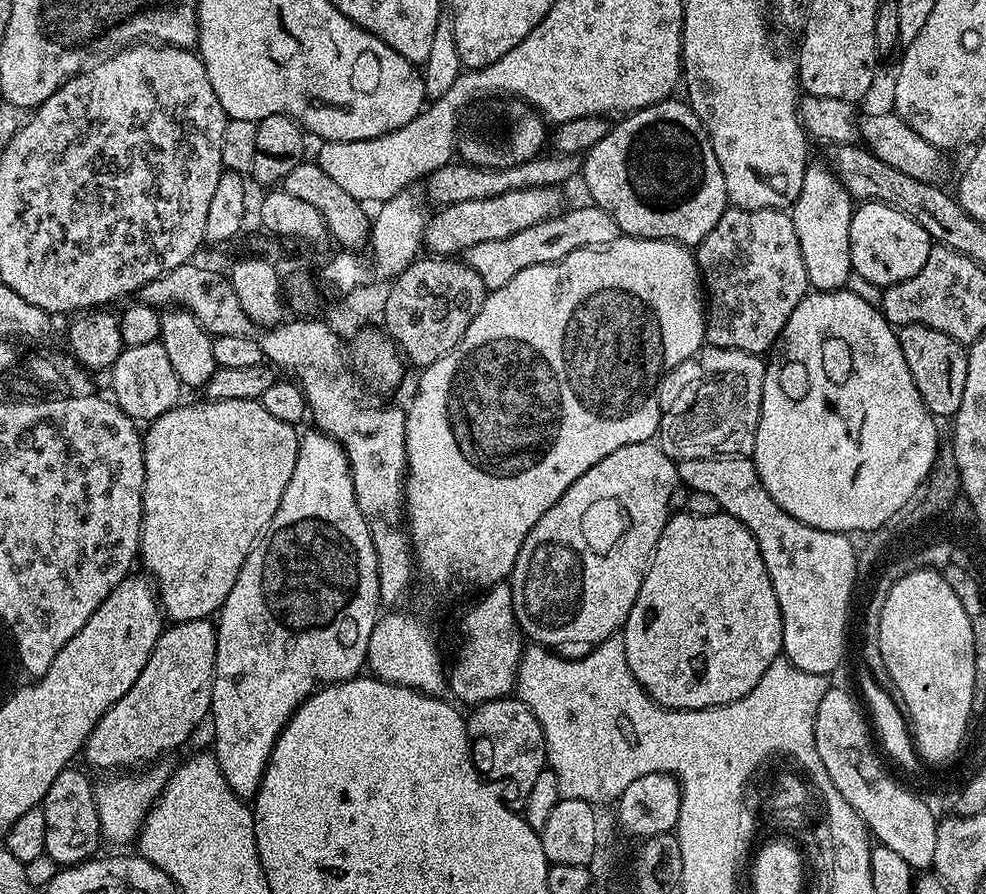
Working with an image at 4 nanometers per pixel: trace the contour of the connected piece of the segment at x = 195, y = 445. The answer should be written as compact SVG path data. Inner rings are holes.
M205 399L204 404L187 404L181 403L175 408L171 408L166 414L162 414L157 420L151 421L147 425L146 431L143 433L144 441L144 513L142 514L142 526L140 527L140 551L139 559L144 560L143 571L154 581L158 589L158 599L165 617L169 616L169 621L179 622L181 620L206 620L215 617L220 611L220 607L226 602L226 598L230 594L230 590L234 590L234 582L238 578L238 574L242 570L242 566L246 562L246 558L252 553L252 549L256 547L261 539L262 533L267 529L268 523L274 518L274 514L278 510L278 502L282 502L282 494L286 490L286 482L290 482L290 474L294 474L294 462L298 458L298 446L300 445L300 436L297 429L293 425L286 422L278 422L278 418L274 418L274 414L269 414L259 400L209 400Z

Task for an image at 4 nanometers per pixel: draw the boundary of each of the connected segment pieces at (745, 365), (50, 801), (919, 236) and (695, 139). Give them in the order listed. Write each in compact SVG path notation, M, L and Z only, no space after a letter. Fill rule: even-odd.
M701 347L700 369L660 413L660 449L677 462L715 456L751 457L762 410L765 361L755 352Z
M69 766L54 778L42 805L46 818L46 846L44 855L49 856L58 866L82 864L91 860L101 851L102 833L96 809L94 780L76 766Z
M877 200L861 203L852 213L850 258L853 273L866 278L866 282L874 282L880 288L889 288L892 284L906 282L906 278L914 278L914 274L926 266L926 258L932 247L932 237L922 230L922 226L918 226L914 218Z
M676 99L659 100L657 104L640 108L637 112L627 113L623 118L617 119L620 121L609 127L606 138L602 138L602 142L594 142L589 152L583 153L582 179L584 178L584 188L588 191L589 198L592 199L589 201L595 207L606 210L606 214L614 218L614 222L623 235L636 236L639 240L673 240L675 244L695 246L702 242L702 238L706 238L706 234L710 234L710 230L714 230L714 226L718 226L718 218L722 218L724 209L729 207L730 201L726 194L726 178L722 178L722 166L718 166L718 158L714 158L714 146L707 128L692 113L692 108L688 103L683 99Z

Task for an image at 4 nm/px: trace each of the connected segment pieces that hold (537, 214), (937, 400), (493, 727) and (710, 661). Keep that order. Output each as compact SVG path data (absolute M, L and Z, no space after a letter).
M559 187L528 188L510 190L494 197L474 198L473 201L454 202L439 209L436 224L428 222L424 230L423 247L440 258L456 258L467 253L470 246L478 242L494 242L494 238L508 238L526 226L536 226L552 216L560 215Z
M925 324L903 325L898 335L902 346L902 358L906 358L906 366L910 366L914 386L928 411L937 418L955 417L958 406L962 406L962 390L966 386L968 353L965 345L942 334L942 330L934 330Z
M515 695L503 696L490 702L482 702L467 713L468 739L472 745L472 763L480 775L493 785L500 794L500 799L509 806L523 806L530 794L531 787L538 779L538 774L546 766L546 753L544 751L544 735L538 718Z
M686 510L669 515L652 552L652 561L648 563L648 571L645 572L644 581L638 590L638 598L624 623L622 635L626 646L626 662L634 678L647 690L649 698L655 700L661 708L713 708L750 694L750 690L758 686L758 678L766 674L770 662L774 662L781 655L784 646L782 610L778 610L778 598L774 598L774 586L770 582L770 574L766 574L766 562L762 562L758 542L754 542L750 530L746 530L742 522L722 511L710 518L691 516Z

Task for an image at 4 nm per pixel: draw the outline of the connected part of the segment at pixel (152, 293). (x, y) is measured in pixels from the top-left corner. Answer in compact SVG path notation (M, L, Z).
M189 262L154 278L138 293L139 303L148 304L157 310L167 309L169 306L179 306L186 309L199 324L208 331L208 335L222 334L253 335L254 325L250 318L246 318L246 310L238 302L238 294L234 294L234 286L227 275L215 272L212 268L203 268L197 262Z

